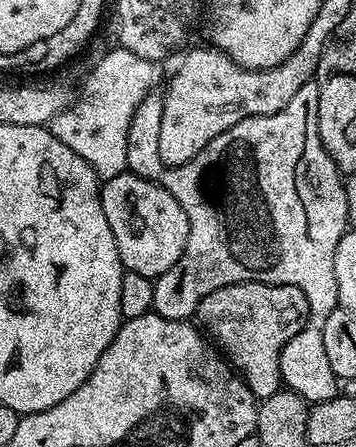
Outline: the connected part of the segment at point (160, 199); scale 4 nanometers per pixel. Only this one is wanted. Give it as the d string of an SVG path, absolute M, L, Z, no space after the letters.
M125 171L117 174L117 178L102 181L99 201L126 271L157 278L181 258L189 238L189 220L185 218L185 210L181 210L181 202L169 190Z

